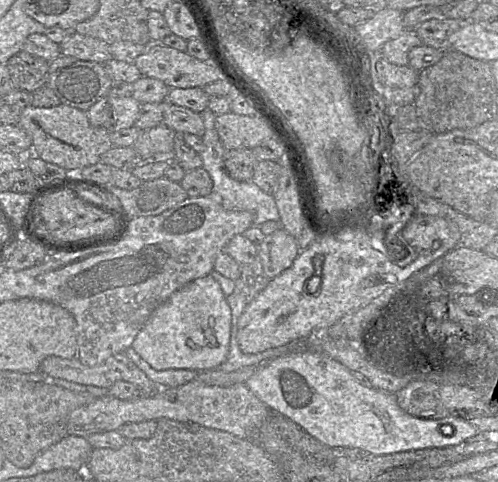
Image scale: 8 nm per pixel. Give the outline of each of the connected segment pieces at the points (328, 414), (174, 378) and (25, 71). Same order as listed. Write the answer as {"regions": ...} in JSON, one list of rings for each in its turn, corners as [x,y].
{"regions":[[[[304,350],[276,357],[259,366],[245,384],[270,410],[291,419],[324,445],[340,451],[360,448],[374,456],[380,456],[446,448],[456,446],[480,432],[474,424],[460,416],[447,416],[441,419],[412,416],[399,407],[395,394],[362,385],[348,368],[318,351]]],[[[132,347],[124,351],[126,356],[151,379],[158,388],[179,387],[198,378],[198,372],[189,369],[155,370]]],[[[20,51],[6,63],[15,89],[34,92],[48,84],[50,62]]]]}

